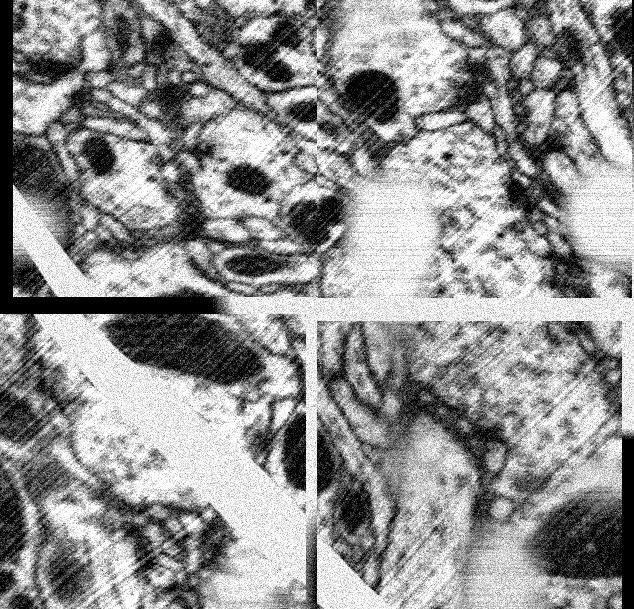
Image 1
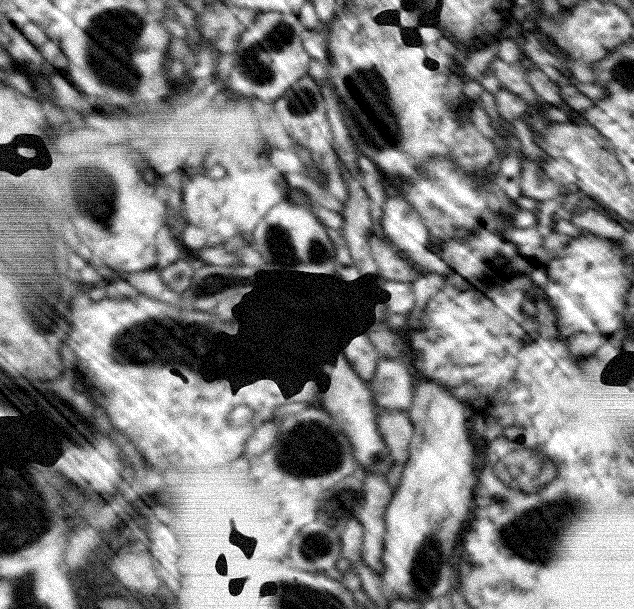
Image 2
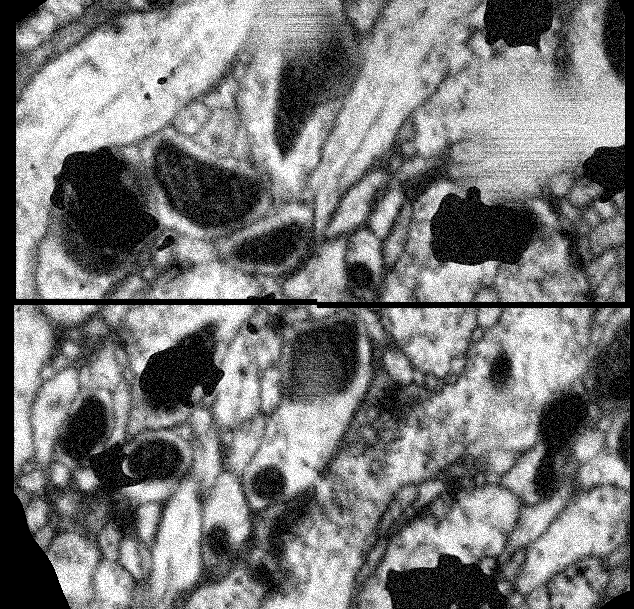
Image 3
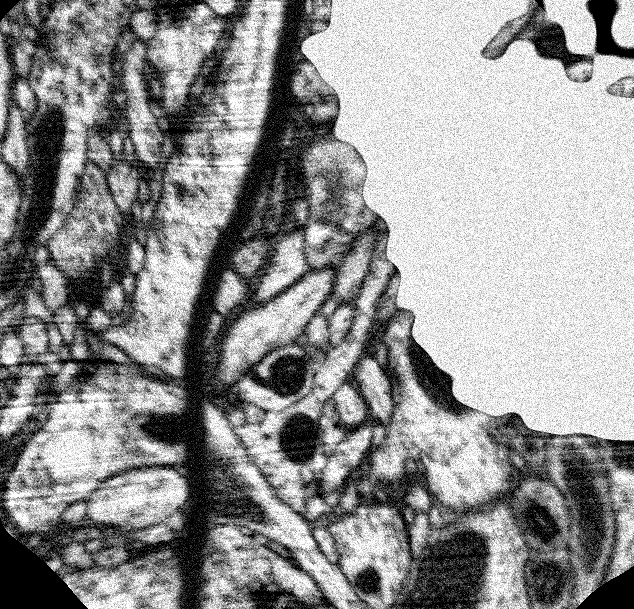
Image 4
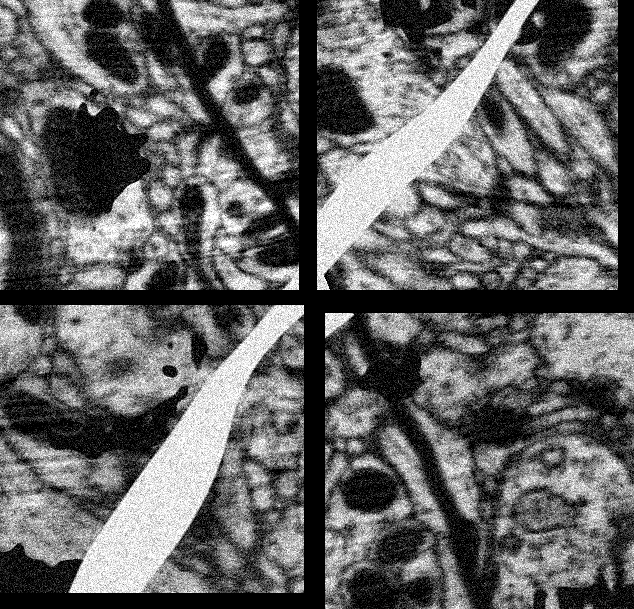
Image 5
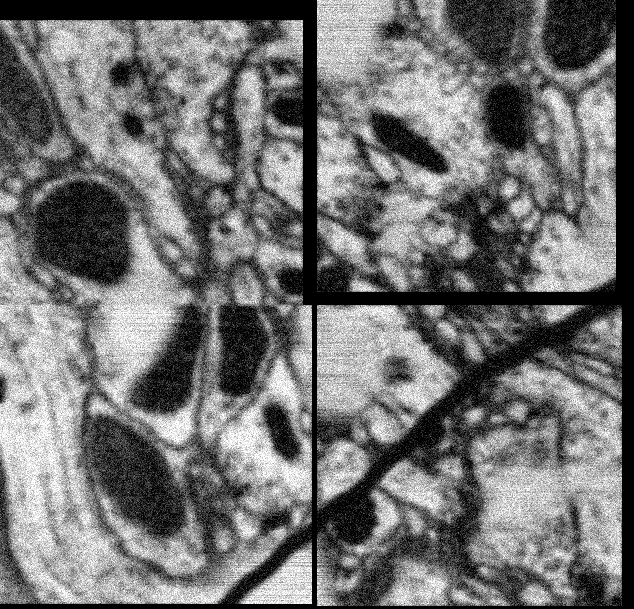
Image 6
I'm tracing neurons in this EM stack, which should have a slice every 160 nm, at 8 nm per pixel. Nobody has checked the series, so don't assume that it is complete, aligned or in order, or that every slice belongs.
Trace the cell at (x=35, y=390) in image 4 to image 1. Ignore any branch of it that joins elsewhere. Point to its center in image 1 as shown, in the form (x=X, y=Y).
(x=502, y=26)

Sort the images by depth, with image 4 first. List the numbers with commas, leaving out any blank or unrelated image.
4, 1, 2, 5, 6, 3

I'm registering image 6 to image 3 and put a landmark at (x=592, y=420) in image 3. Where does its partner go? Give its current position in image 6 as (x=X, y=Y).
(x=528, y=84)

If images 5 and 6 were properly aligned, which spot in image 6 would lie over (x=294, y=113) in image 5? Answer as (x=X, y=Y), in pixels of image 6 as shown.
(x=338, y=125)

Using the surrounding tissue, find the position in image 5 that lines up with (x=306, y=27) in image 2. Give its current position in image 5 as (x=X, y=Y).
(x=248, y=33)

